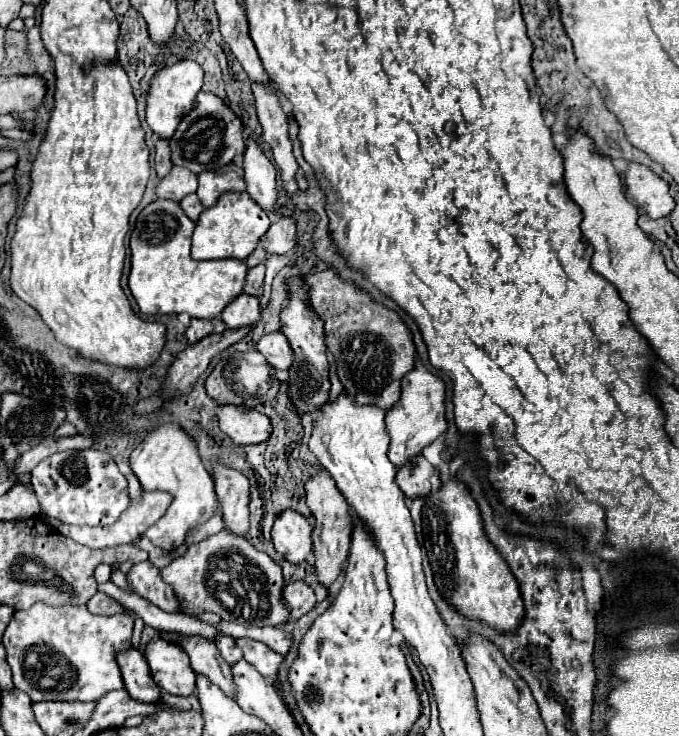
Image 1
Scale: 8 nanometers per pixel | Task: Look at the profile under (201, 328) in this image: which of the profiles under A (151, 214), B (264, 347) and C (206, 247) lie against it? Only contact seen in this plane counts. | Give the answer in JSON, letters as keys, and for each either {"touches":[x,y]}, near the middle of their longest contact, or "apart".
{"A":{"touches":[205,318]},"B":"apart","C":"apart"}

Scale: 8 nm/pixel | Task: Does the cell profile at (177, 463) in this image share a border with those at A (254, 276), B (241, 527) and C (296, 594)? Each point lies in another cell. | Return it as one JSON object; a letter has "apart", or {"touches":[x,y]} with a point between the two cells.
{"A":"apart","B":{"touches":[215,493]},"C":"apart"}

